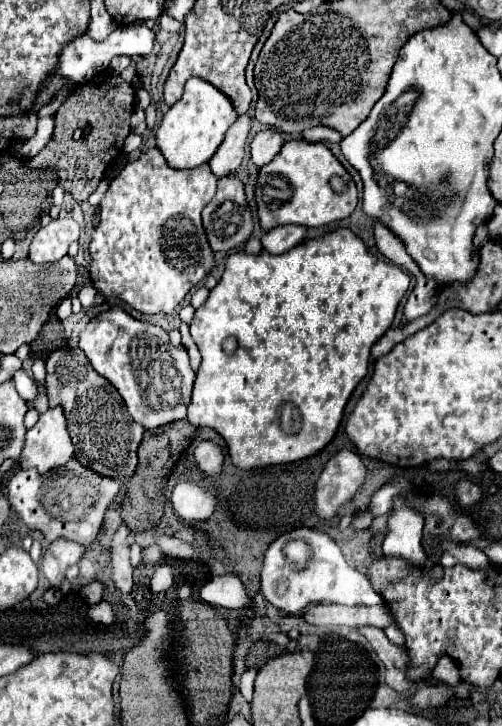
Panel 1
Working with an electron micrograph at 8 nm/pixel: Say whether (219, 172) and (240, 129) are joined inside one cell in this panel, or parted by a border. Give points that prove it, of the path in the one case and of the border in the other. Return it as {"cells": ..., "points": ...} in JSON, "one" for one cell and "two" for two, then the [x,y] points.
{"cells":"one","points":[[230,152]]}

